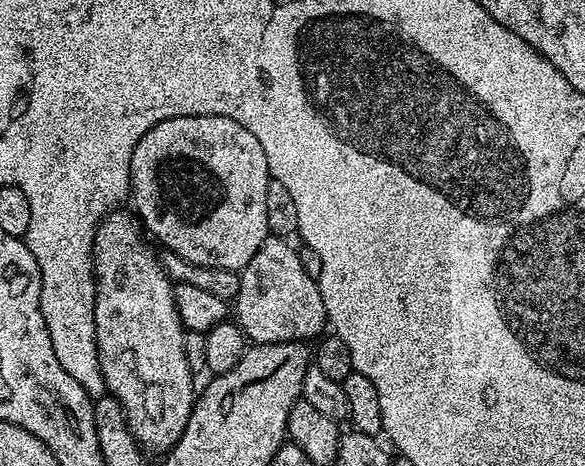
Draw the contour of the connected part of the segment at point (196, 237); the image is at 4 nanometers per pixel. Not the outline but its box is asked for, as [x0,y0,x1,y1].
[130,116,271,272]

